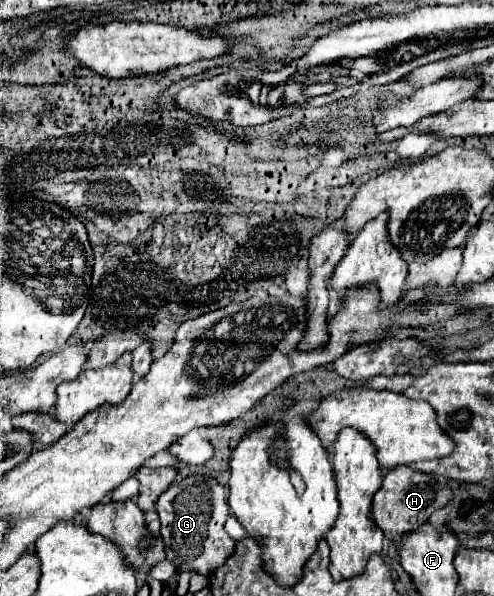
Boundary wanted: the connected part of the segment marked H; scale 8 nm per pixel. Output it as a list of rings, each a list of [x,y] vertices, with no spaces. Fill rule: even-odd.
[[[401,465],[401,469],[393,469],[393,473],[387,473],[381,489],[375,493],[371,519],[387,537],[389,535],[403,535],[403,533],[417,531],[423,523],[427,523],[427,519],[437,509],[443,509],[449,501],[451,501],[451,489],[449,487],[439,489],[437,479],[433,475],[413,471],[405,465]]]

